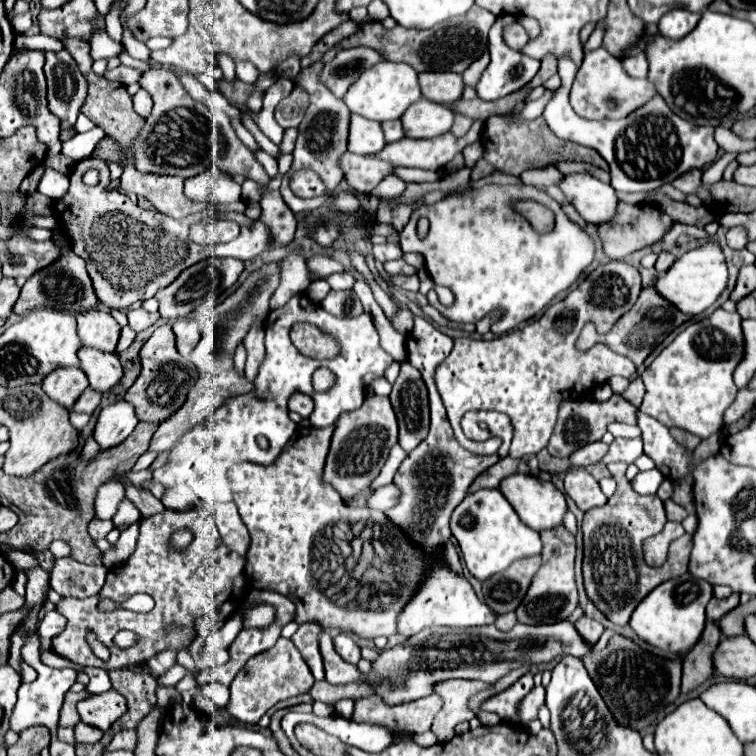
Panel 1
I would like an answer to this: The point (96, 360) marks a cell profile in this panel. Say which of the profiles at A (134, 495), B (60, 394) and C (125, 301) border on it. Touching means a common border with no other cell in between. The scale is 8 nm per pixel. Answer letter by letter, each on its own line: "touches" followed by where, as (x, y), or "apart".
A: apart
B: touches (85, 375)
C: apart

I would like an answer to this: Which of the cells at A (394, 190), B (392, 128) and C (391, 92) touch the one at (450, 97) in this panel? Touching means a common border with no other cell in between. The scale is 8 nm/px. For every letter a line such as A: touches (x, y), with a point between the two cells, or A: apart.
A: apart
B: apart
C: touches (419, 85)

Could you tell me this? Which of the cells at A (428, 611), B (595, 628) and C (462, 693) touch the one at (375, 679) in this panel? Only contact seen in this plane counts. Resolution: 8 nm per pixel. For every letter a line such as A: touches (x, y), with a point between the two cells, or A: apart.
A: touches (447, 626)
B: touches (582, 635)
C: touches (462, 678)

